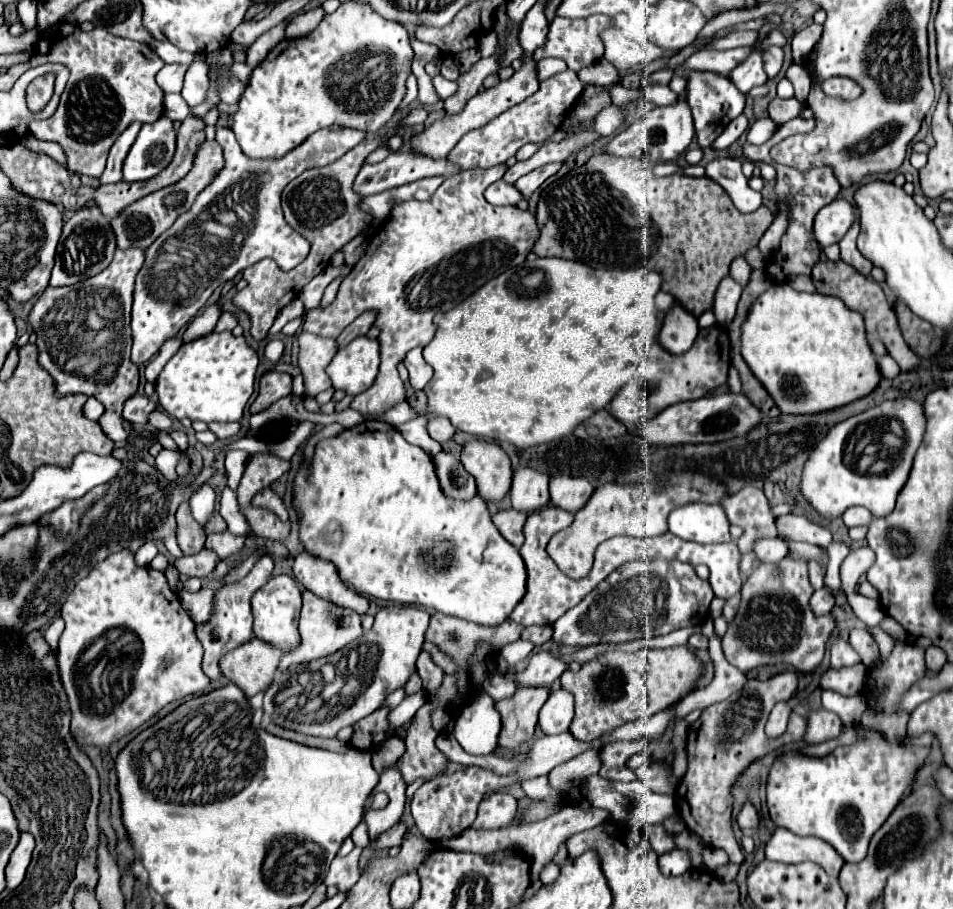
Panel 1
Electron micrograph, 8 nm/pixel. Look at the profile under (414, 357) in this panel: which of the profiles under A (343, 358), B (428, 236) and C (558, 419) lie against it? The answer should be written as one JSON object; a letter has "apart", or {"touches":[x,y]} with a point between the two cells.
{"A":"apart","B":{"touches":[410,349]},"C":{"touches":[430,366]}}

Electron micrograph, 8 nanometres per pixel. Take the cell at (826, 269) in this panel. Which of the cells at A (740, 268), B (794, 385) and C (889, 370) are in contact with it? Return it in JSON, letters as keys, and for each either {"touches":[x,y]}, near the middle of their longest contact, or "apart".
{"A":"apart","B":{"touches":[848,308]},"C":{"touches":[895,361]}}

